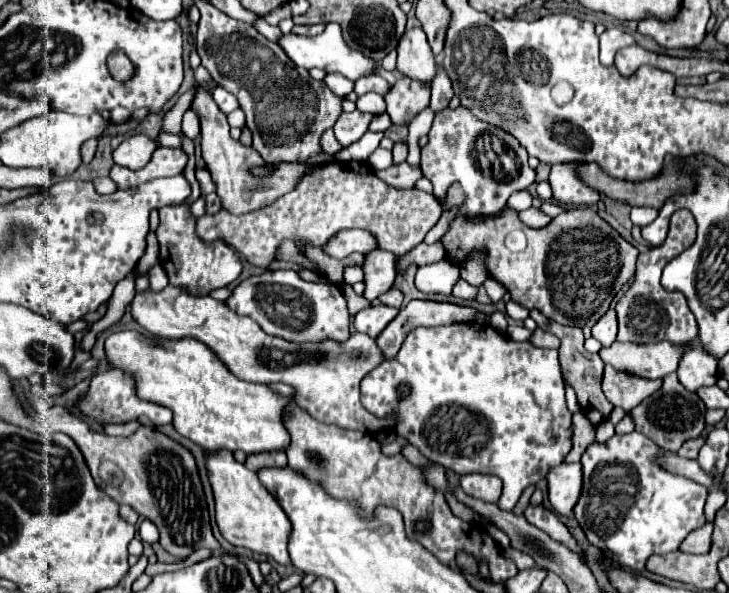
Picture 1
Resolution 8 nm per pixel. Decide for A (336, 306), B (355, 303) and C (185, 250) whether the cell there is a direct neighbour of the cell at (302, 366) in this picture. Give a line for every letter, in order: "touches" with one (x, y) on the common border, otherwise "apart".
A: touches (305, 342)
B: apart
C: touches (188, 289)

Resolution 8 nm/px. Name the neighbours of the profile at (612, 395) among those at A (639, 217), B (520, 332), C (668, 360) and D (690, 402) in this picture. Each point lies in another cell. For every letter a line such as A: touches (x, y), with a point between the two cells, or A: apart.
A: apart
B: apart
C: touches (632, 373)
D: touches (647, 397)

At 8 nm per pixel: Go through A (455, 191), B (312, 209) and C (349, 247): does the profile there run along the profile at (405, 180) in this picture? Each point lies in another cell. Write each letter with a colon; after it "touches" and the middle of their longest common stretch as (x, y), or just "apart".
A: apart
B: touches (390, 184)
C: apart

